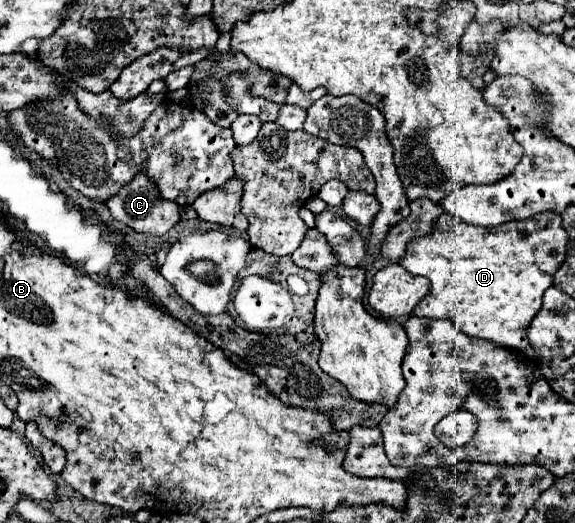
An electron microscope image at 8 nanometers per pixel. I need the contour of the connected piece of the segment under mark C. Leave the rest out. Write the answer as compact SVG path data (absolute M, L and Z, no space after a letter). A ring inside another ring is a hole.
M141 171L141 175L137 175L137 179L131 179L125 187L121 187L121 191L117 195L113 195L113 199L107 201L107 207L113 215L113 219L117 219L119 223L123 223L139 233L147 233L147 235L163 235L181 219L177 203L161 199L157 185L145 175L145 171Z

